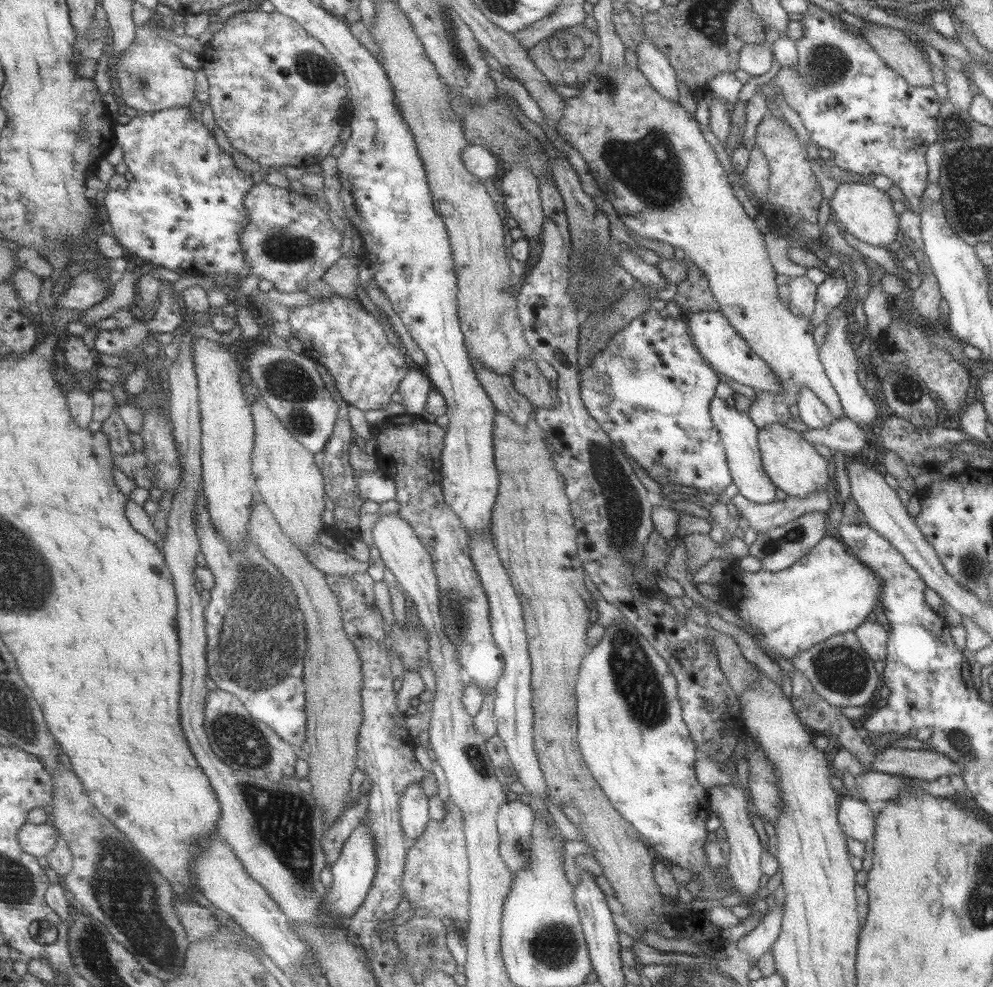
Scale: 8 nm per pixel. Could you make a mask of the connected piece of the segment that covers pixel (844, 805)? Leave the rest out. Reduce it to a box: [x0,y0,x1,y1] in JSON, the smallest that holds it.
[836,794,874,843]

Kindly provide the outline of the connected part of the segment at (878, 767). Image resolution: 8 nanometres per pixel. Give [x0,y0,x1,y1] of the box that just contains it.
[872,746,963,782]

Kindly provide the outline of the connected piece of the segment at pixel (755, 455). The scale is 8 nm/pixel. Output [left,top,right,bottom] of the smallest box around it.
[709,396,776,503]

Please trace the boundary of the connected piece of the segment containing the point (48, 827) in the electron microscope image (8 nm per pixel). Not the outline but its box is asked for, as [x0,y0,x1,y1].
[20,822,61,858]

